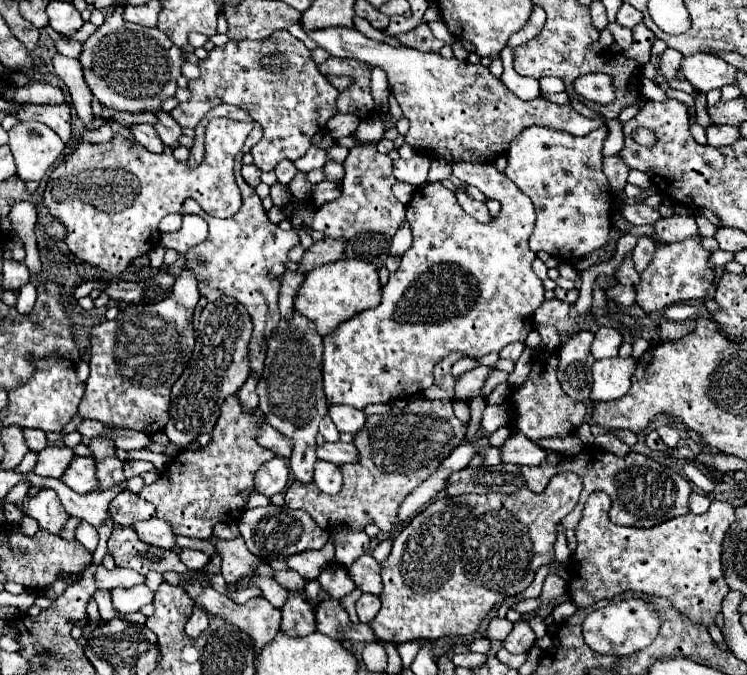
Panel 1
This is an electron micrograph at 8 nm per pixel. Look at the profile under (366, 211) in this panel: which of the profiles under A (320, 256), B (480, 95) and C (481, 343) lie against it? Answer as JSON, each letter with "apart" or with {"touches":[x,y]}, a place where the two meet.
{"A":{"touches":[337,238]},"B":"apart","C":{"touches":[406,214]}}

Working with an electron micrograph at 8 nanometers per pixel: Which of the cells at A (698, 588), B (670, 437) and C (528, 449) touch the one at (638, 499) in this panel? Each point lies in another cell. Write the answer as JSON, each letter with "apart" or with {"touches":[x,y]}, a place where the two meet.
{"A":{"touches":[617,523]},"B":"apart","C":{"touches":[536,465]}}

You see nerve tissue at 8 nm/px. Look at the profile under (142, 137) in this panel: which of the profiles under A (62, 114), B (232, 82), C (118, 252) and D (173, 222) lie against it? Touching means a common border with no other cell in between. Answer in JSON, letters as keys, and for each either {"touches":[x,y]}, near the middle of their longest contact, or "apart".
{"A":"apart","B":"apart","C":{"touches":[148,149]},"D":"apart"}

